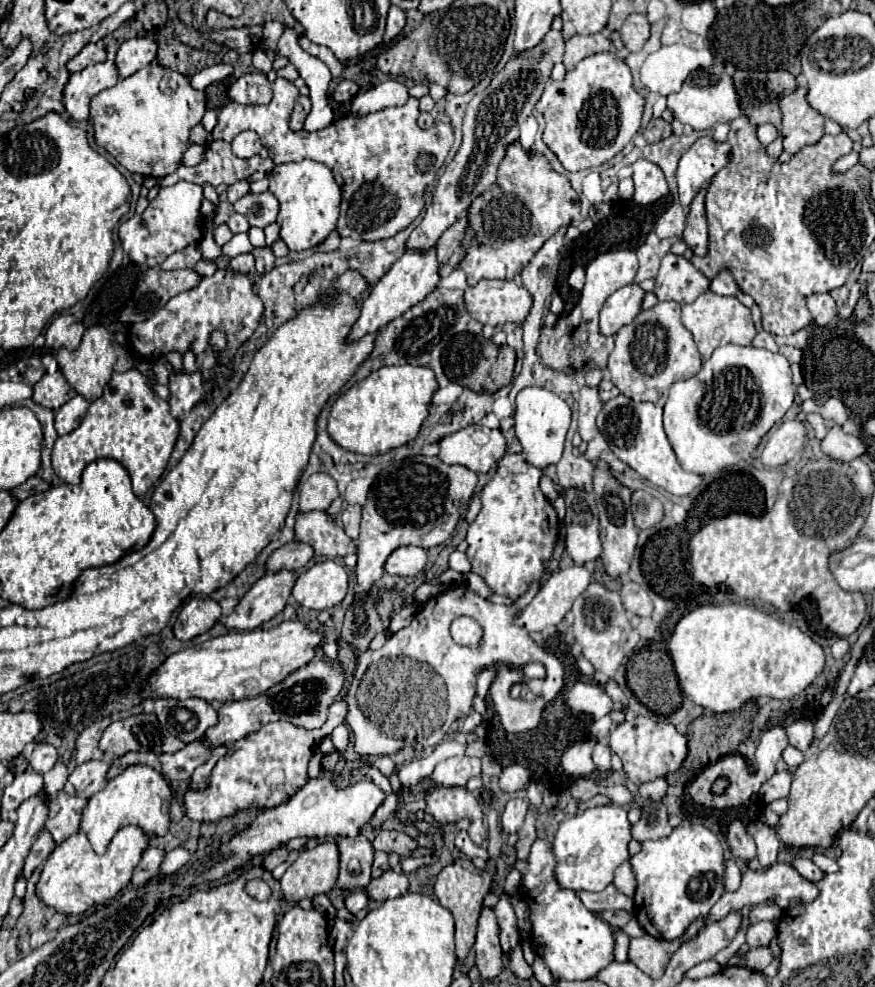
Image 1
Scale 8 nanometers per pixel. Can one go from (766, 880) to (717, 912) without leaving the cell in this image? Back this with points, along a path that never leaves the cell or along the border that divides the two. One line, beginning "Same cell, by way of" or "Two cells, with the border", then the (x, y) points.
Same cell, by way of (731, 897)

